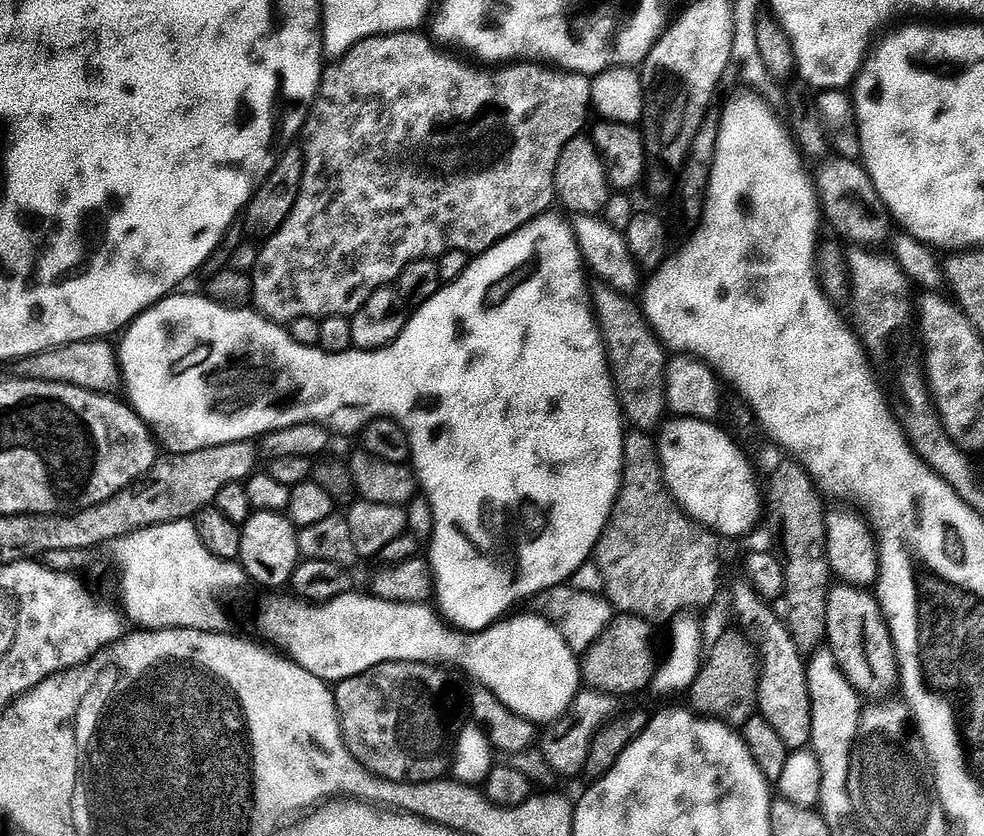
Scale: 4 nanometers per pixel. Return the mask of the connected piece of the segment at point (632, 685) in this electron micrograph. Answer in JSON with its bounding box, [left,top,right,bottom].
[582,615,658,697]

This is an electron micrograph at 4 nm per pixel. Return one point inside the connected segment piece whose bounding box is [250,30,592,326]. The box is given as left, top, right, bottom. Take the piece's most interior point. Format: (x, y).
(385, 185)

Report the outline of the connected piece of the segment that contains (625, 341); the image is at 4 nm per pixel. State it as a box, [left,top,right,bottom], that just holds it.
[590,282,668,429]

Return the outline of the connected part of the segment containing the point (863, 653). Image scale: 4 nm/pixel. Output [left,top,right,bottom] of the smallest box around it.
[826,583,898,685]

